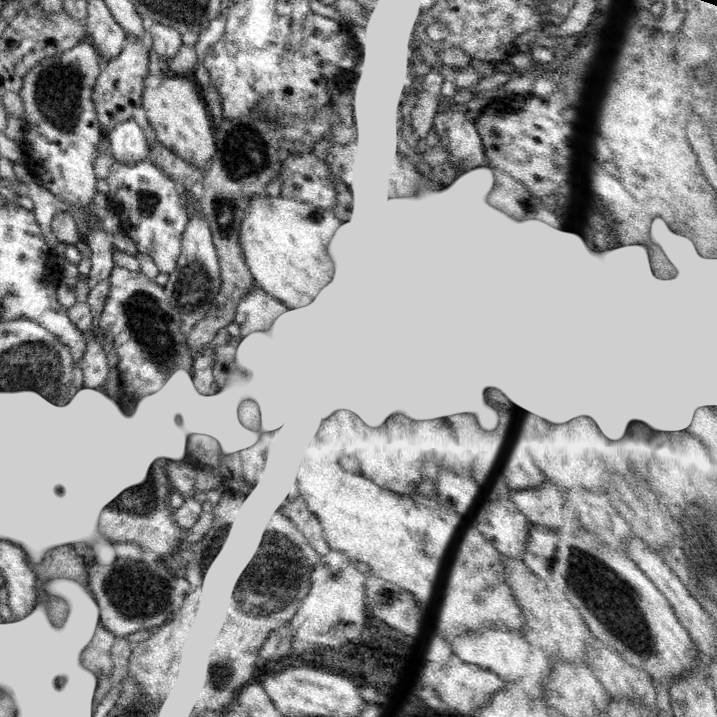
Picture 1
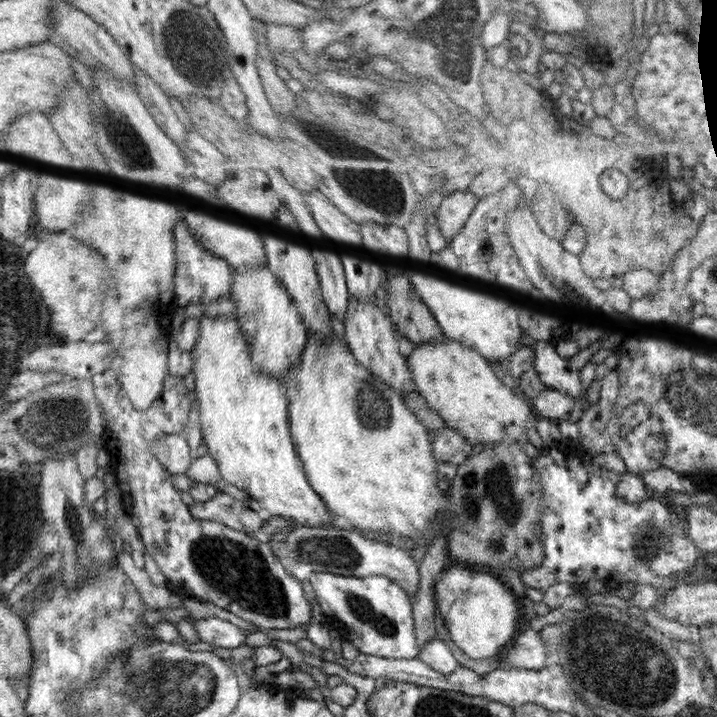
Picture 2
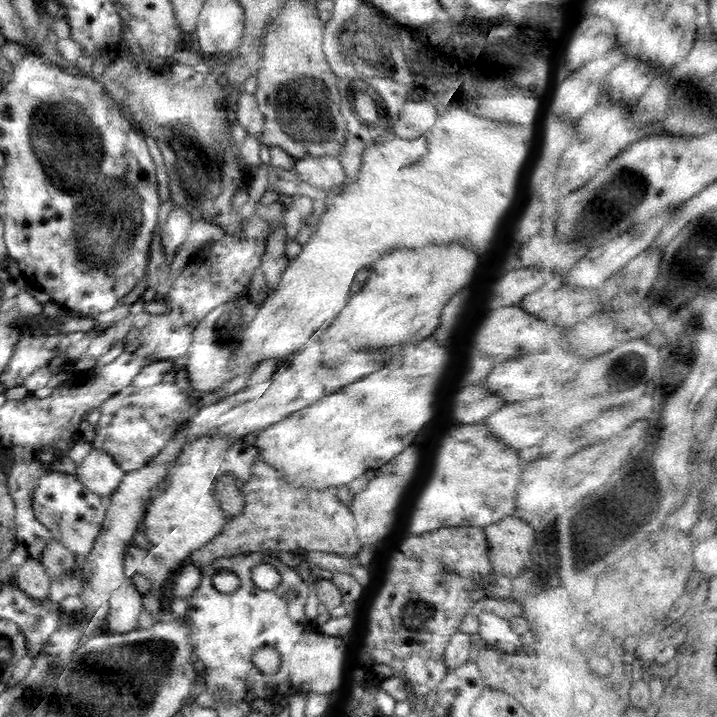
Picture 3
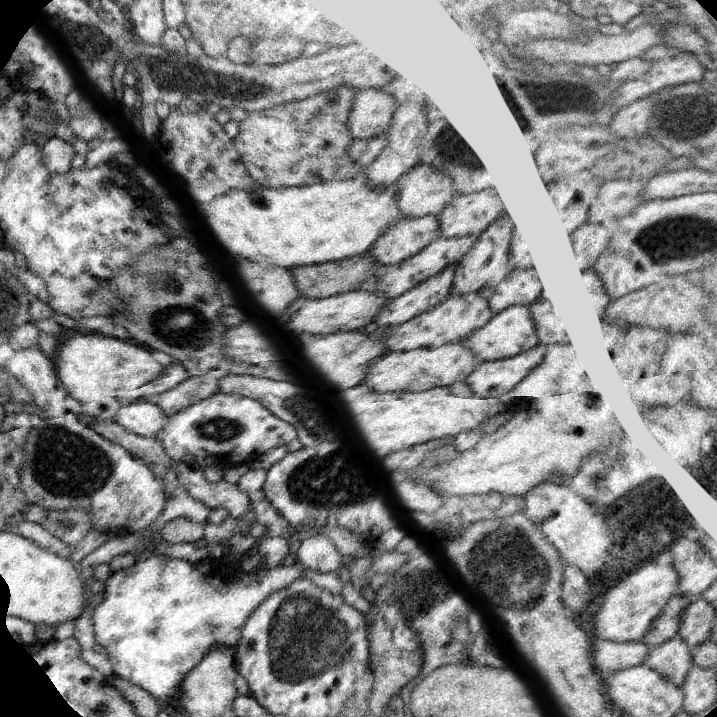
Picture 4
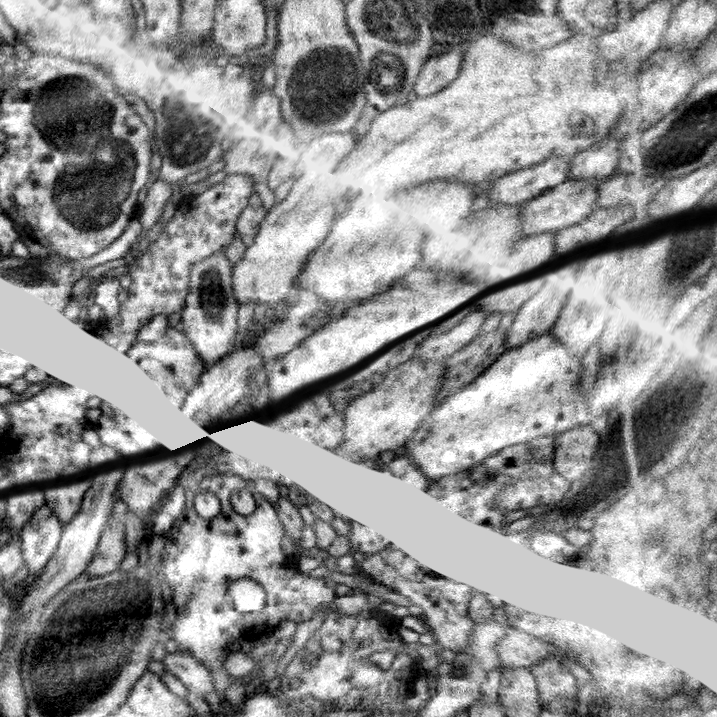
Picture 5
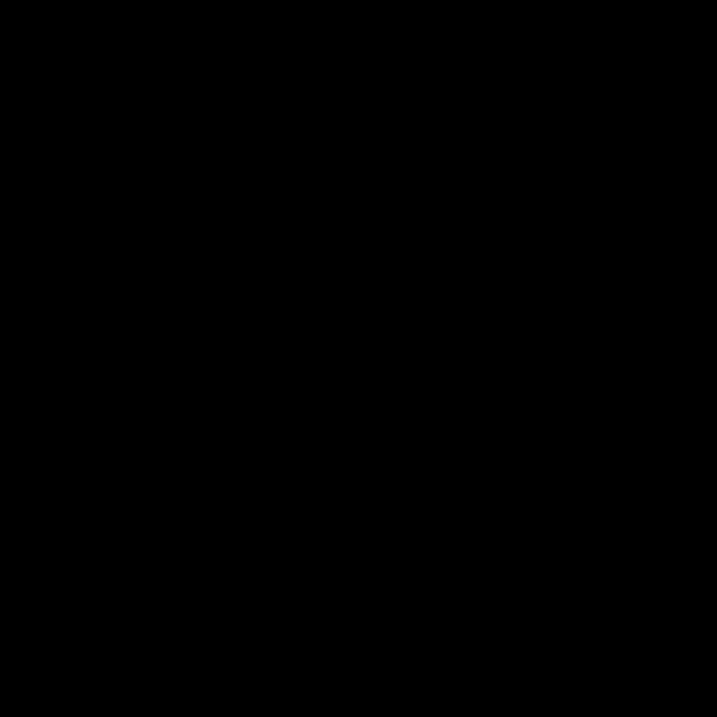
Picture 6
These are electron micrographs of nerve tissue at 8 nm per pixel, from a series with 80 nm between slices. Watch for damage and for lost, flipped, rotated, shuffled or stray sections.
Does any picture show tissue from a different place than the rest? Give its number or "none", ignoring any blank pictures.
none

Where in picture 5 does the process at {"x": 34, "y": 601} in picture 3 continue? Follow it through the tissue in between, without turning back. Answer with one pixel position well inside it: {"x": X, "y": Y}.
{"x": 0, "y": 607}

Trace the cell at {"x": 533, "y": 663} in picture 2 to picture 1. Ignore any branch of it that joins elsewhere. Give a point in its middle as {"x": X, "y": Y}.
{"x": 116, "y": 89}

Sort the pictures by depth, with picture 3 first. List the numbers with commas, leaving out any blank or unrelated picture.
3, 5, 1, 4, 2

